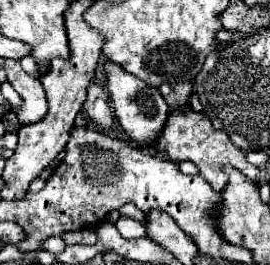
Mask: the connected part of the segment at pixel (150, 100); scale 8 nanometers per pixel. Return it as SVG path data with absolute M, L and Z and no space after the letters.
M105 61L103 63L103 71L107 75L107 91L109 91L109 99L115 111L115 117L119 119L119 123L123 125L123 129L143 147L151 147L153 141L157 141L167 117L169 117L169 107L163 101L163 95L159 93L157 87L147 85L145 81L141 81L135 75L129 75L125 69L121 69L117 63L113 61Z

